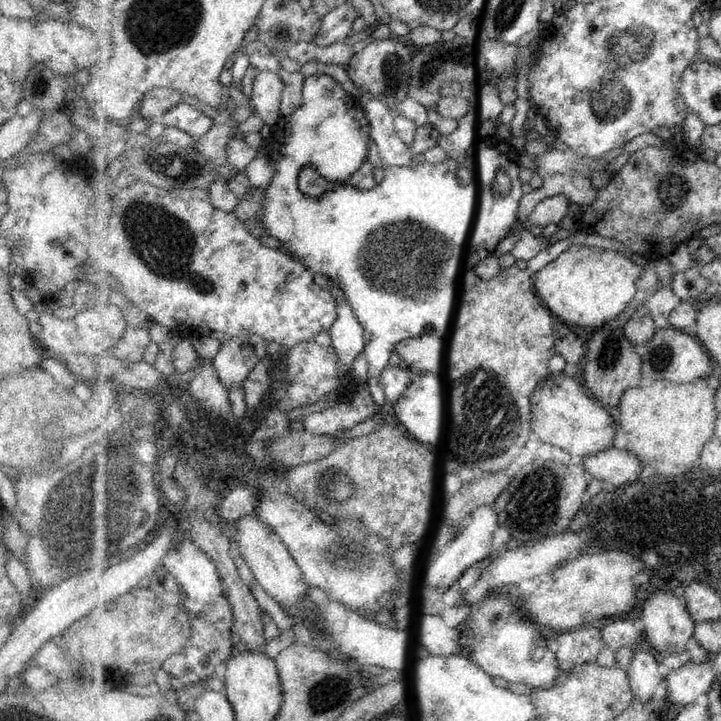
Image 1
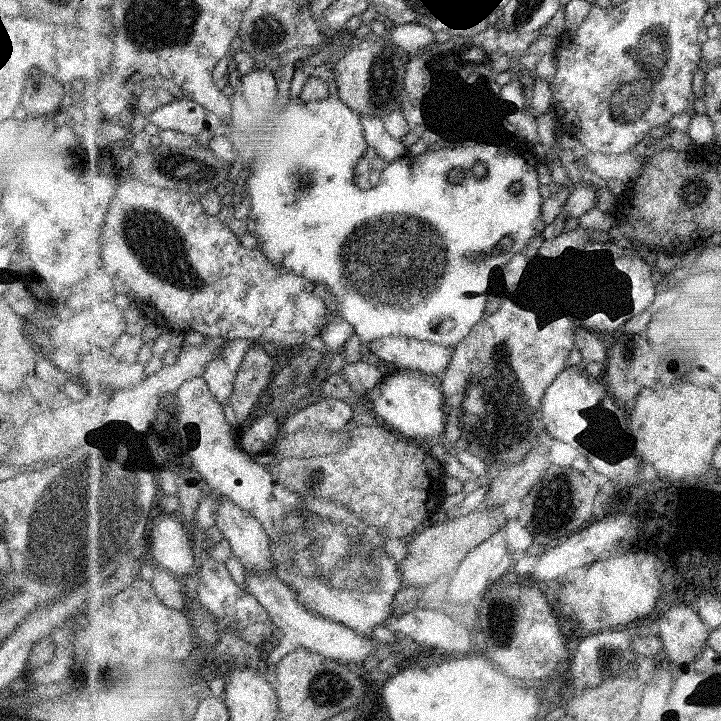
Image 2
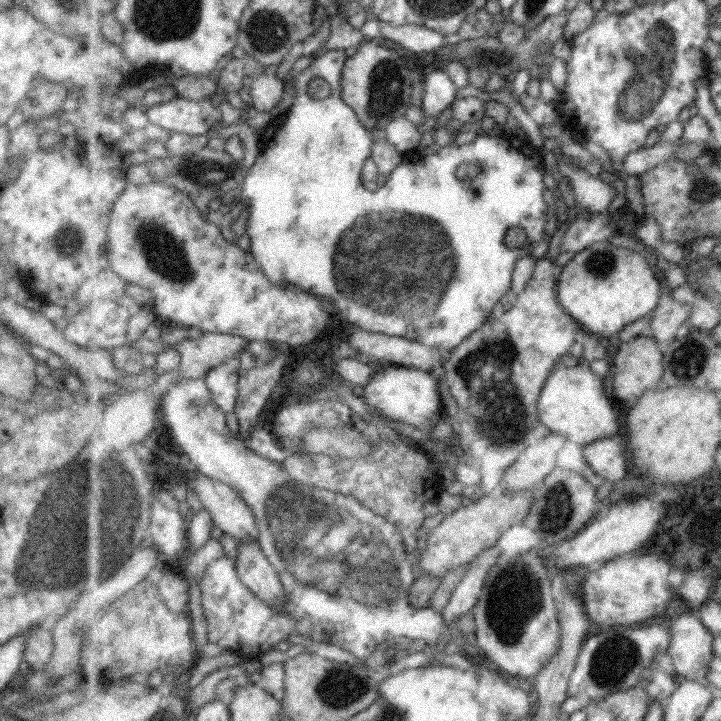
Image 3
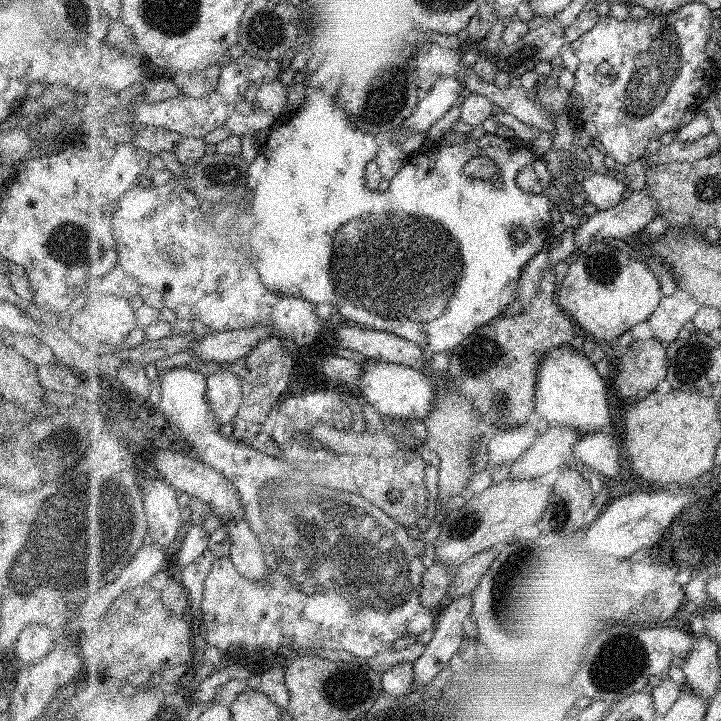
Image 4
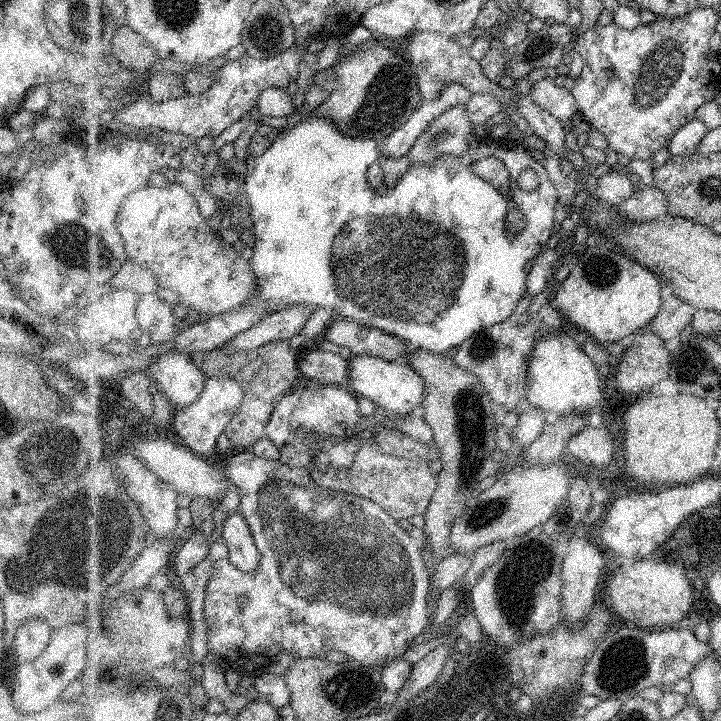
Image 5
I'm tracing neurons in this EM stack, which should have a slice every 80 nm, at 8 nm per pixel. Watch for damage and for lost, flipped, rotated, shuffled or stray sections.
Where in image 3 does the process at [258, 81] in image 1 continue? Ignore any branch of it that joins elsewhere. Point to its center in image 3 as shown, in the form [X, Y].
[267, 92]

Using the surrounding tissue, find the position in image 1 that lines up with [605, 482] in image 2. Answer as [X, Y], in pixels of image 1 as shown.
[590, 481]

